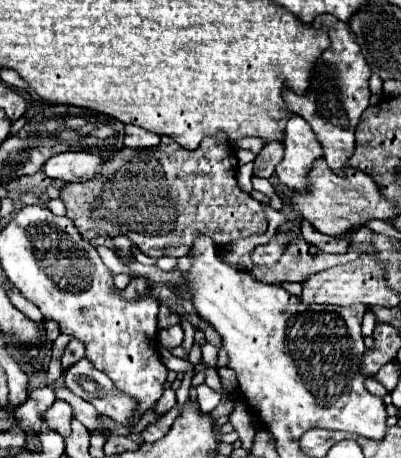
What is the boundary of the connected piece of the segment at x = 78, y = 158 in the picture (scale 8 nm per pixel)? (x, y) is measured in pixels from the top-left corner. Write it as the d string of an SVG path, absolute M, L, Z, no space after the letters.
M63 152L49 158L43 166L43 172L61 182L85 182L91 176L101 172L103 160L97 154L89 152Z

